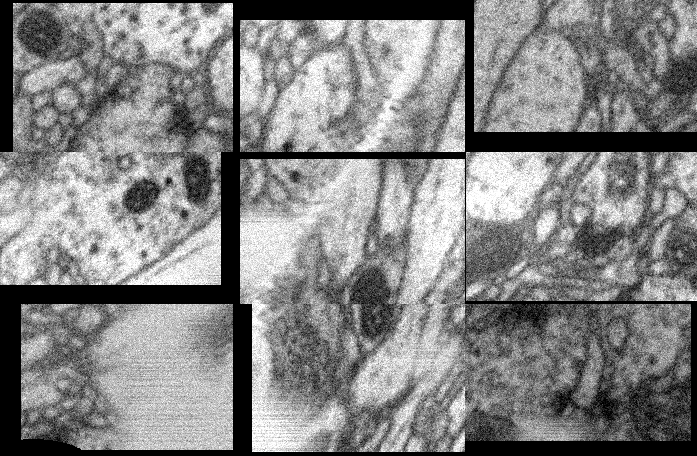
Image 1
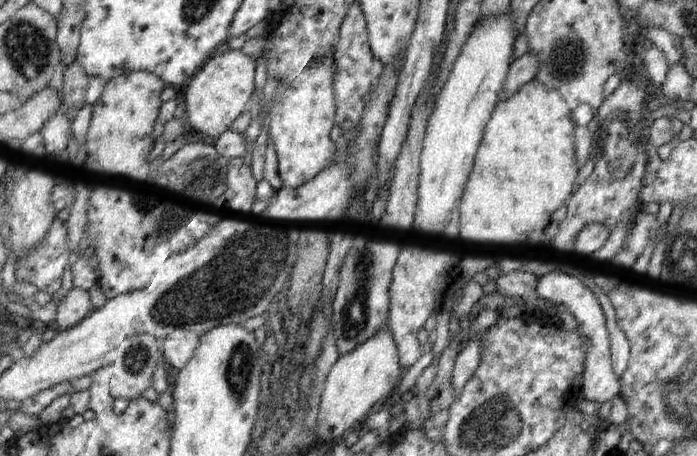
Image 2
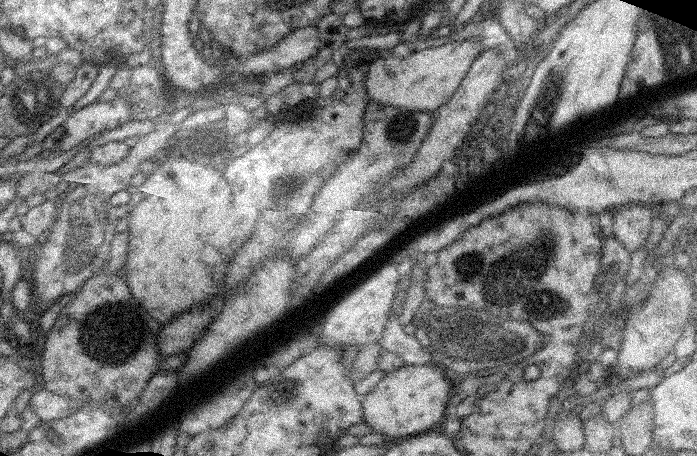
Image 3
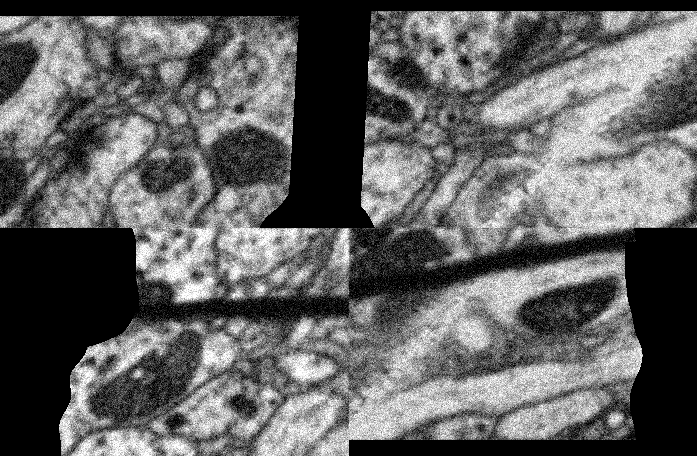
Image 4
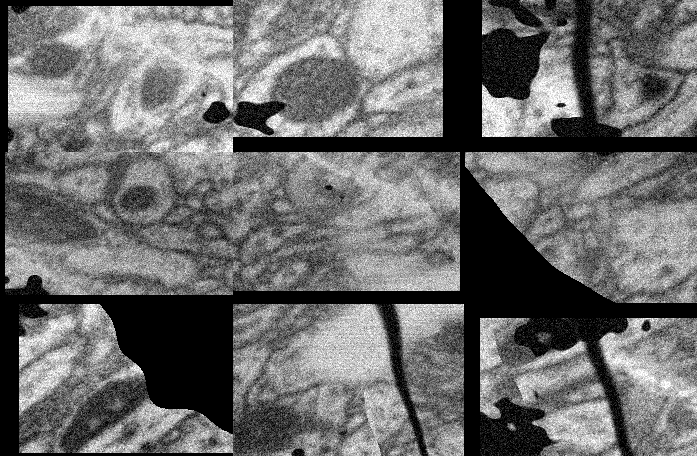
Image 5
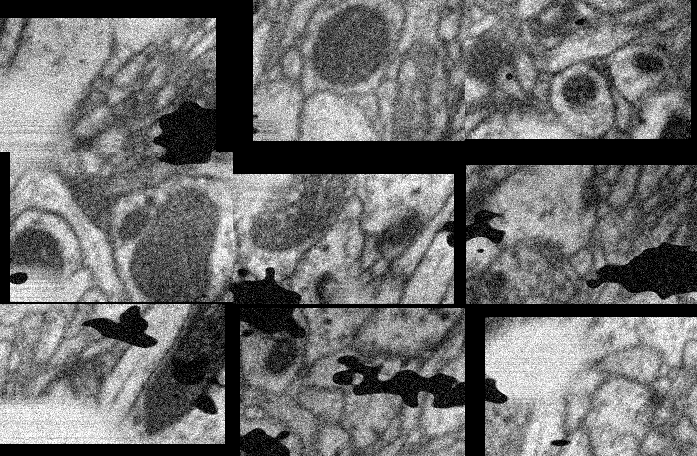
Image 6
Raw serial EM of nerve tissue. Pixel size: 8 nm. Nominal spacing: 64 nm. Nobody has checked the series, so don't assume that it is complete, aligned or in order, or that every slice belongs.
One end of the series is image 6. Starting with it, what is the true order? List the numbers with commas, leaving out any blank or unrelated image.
6, 4, 5, 3, 2, 1

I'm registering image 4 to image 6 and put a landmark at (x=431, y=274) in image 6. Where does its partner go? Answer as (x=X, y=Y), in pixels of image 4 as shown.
(x=567, y=80)

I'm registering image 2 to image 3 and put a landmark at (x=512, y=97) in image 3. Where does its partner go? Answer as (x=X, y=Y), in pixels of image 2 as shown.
(x=265, y=414)

